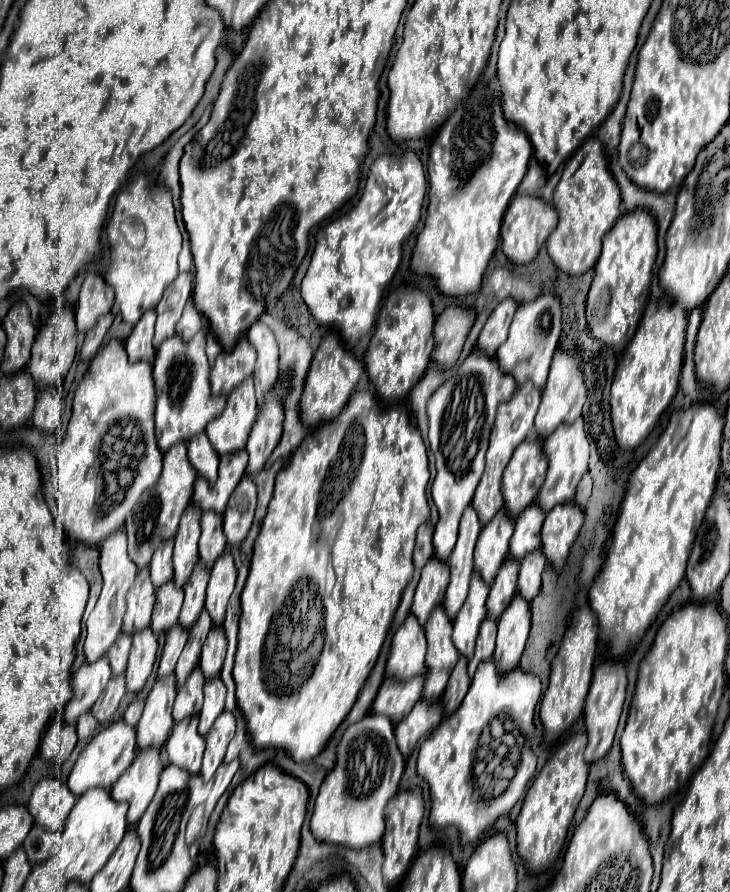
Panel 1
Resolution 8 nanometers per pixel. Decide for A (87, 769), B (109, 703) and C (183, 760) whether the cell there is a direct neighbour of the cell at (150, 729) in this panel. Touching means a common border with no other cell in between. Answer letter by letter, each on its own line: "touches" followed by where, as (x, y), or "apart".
A: touches (136, 737)
B: apart
C: touches (169, 734)

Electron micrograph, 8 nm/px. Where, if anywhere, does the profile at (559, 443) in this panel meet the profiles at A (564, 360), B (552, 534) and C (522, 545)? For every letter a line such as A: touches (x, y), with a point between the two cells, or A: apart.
A: touches (559, 425)
B: touches (559, 503)
C: touches (541, 507)

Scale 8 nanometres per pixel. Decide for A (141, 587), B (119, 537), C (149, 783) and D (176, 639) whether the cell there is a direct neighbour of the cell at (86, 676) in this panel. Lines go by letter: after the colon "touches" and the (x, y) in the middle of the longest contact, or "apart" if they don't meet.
A: apart
B: touches (95, 660)
C: apart
D: apart

